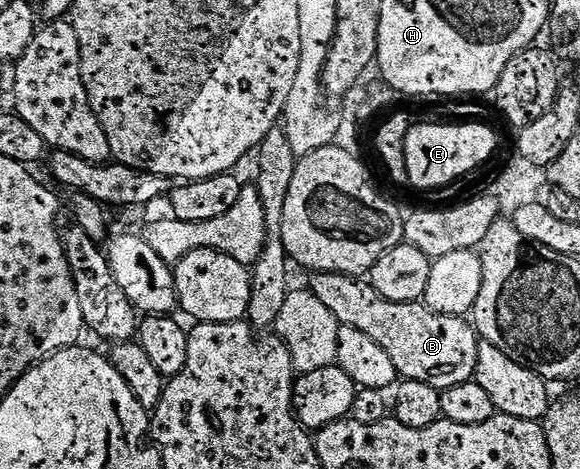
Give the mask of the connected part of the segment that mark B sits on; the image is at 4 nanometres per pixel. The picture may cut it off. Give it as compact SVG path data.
M314 273L312 275L313 283L311 283L311 289L313 295L319 300L323 300L324 306L328 308L331 312L331 316L335 316L338 322L343 326L350 326L355 328L359 332L363 332L363 336L371 336L371 340L375 340L375 344L379 344L379 348L383 348L383 352L387 352L387 356L391 356L391 364L395 364L398 375L402 379L408 380L410 382L418 382L419 384L427 384L431 388L443 391L447 388L455 388L459 384L464 382L474 381L476 372L479 370L479 362L477 366L477 342L479 343L479 335L472 325L465 318L448 318L442 314L431 314L428 313L421 304L414 304L411 302L388 302L383 296L379 296L379 292L375 292L373 287L366 284L364 281L358 280L356 277L350 276L348 274L318 274Z

